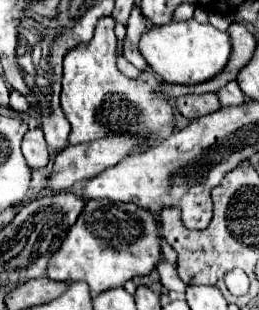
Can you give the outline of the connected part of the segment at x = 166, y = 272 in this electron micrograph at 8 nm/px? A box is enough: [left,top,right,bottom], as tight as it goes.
[157,261,187,293]

